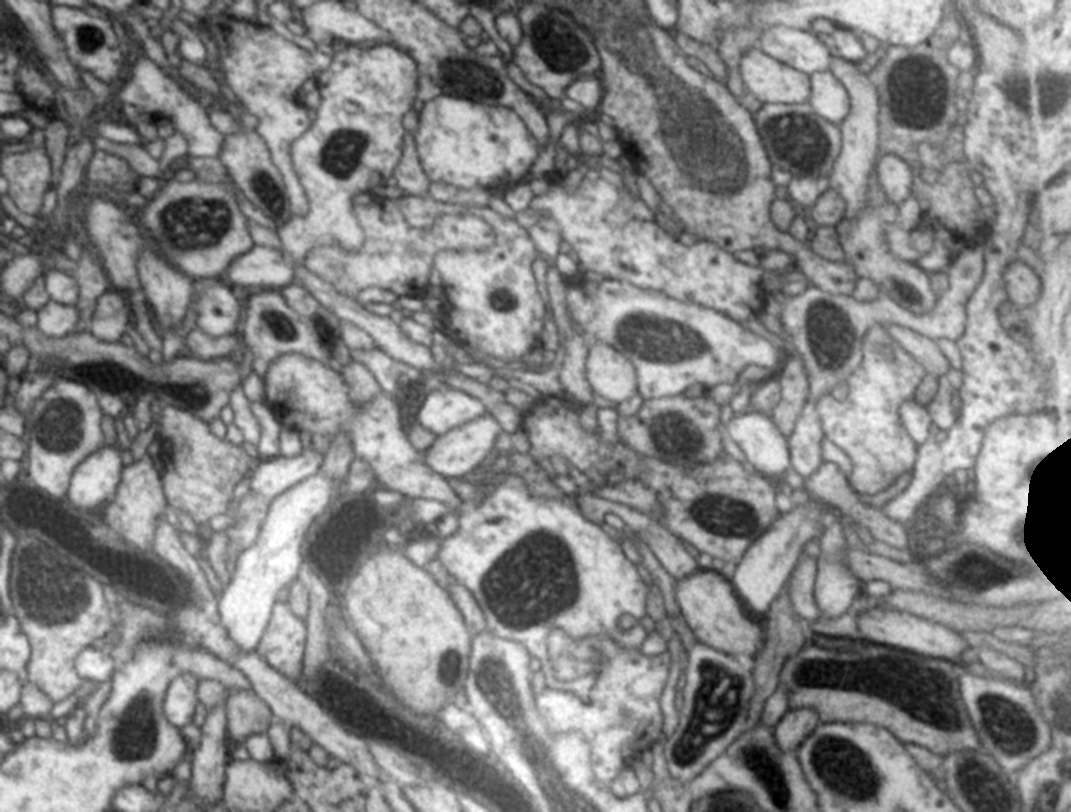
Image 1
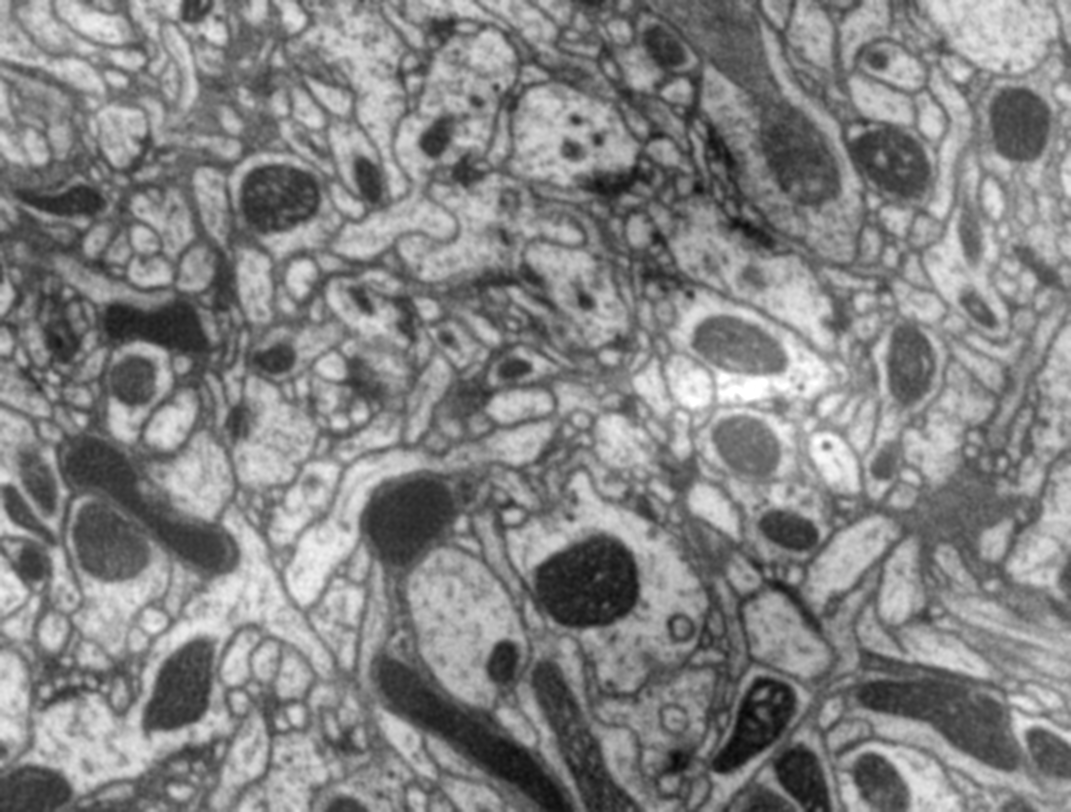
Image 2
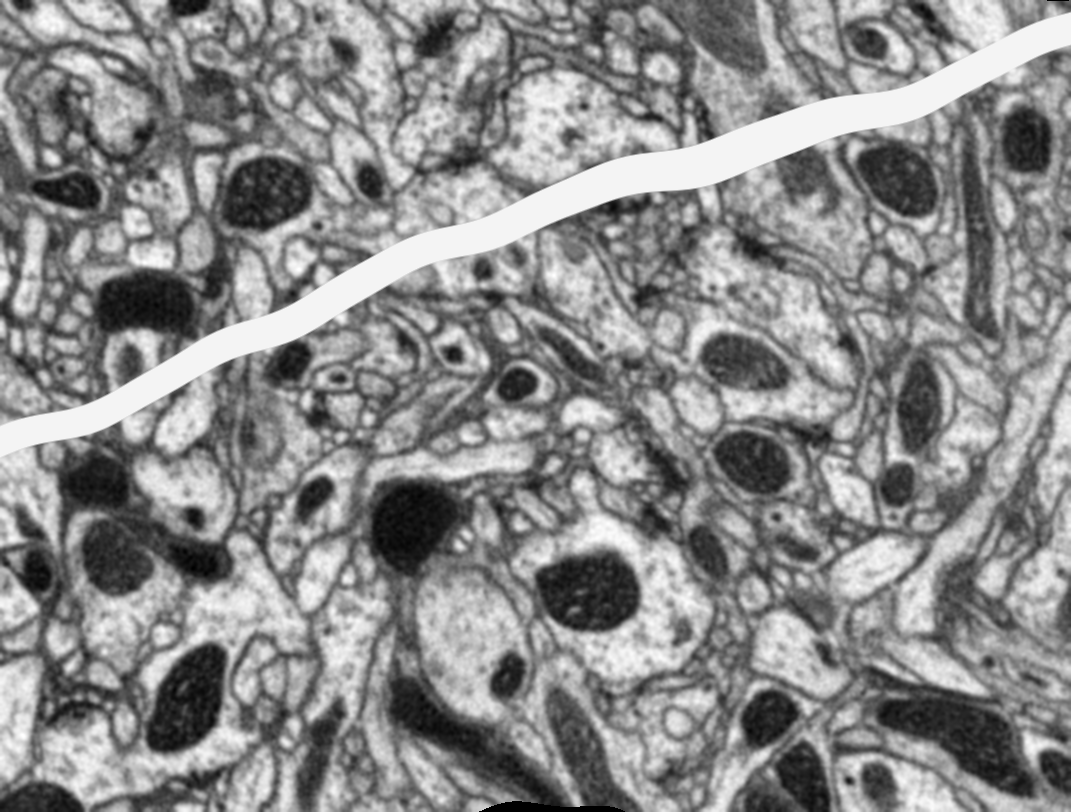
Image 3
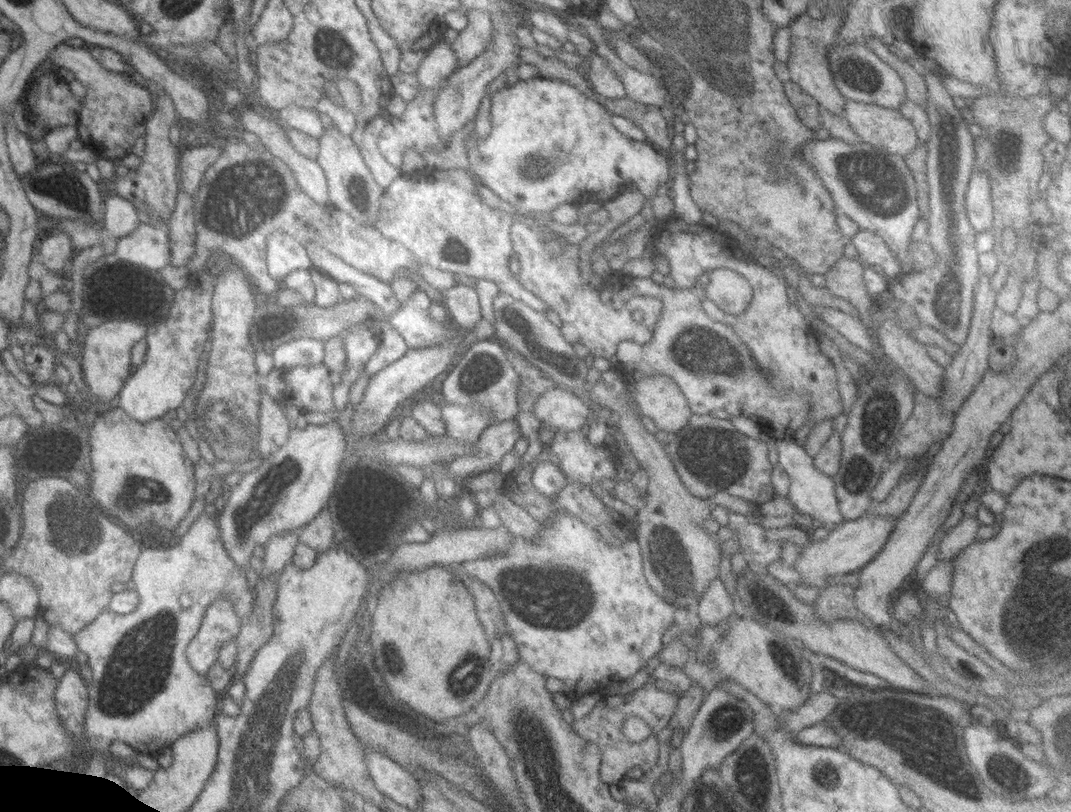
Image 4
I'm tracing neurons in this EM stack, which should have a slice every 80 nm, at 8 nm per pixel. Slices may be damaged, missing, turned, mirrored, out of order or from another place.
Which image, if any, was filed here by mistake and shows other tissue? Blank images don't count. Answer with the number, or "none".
none

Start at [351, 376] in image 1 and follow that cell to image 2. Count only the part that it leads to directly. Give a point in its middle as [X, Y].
[432, 385]

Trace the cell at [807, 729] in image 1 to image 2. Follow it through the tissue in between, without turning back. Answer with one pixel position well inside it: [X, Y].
[848, 732]

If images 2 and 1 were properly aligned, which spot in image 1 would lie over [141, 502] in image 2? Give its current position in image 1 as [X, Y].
[78, 545]

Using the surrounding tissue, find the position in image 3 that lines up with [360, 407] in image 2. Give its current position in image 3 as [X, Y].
[364, 418]

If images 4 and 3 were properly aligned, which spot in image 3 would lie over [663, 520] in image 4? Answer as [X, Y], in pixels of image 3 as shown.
[702, 521]

